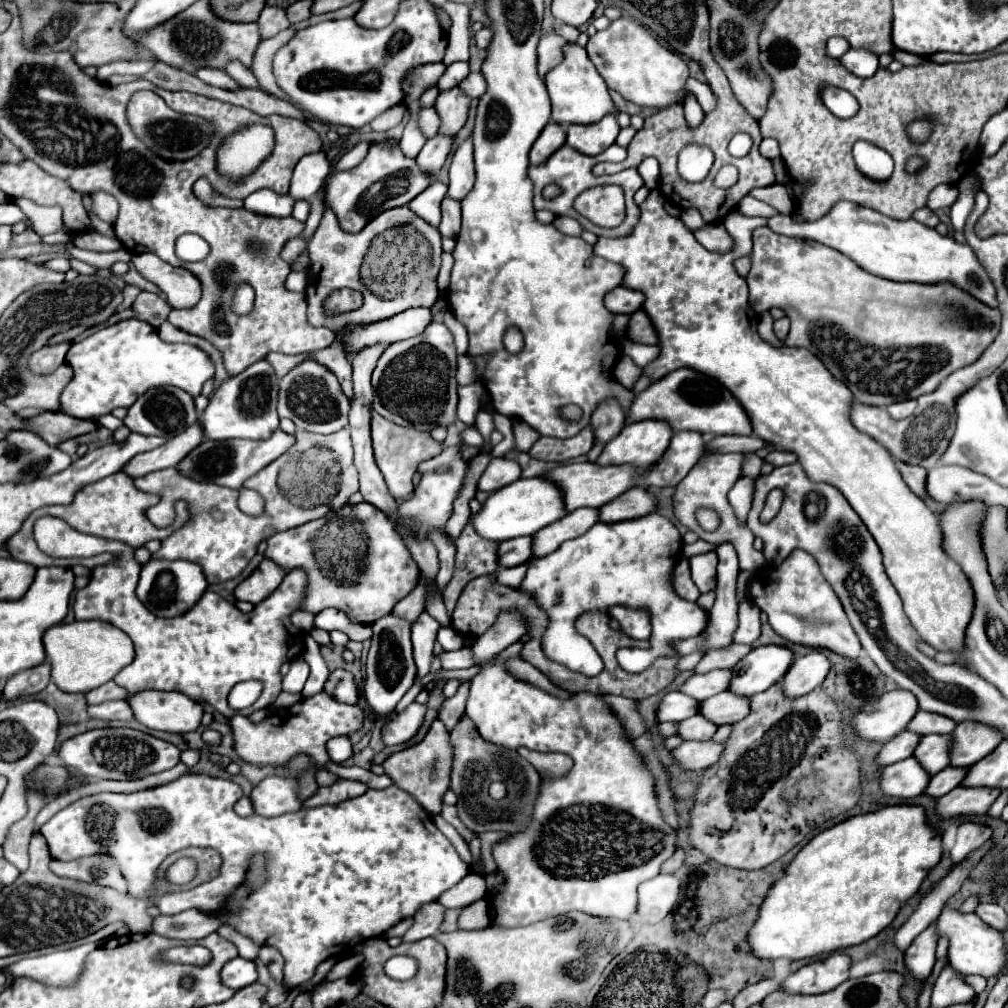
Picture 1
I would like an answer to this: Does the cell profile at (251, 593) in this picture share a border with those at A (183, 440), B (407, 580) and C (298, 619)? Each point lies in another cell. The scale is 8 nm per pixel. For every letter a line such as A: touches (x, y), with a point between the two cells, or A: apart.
A: apart
B: touches (276, 562)
C: apart

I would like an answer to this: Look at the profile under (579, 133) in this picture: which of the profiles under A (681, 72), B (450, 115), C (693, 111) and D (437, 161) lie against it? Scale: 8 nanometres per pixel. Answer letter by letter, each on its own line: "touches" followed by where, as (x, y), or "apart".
A: apart
B: apart
C: apart
D: apart

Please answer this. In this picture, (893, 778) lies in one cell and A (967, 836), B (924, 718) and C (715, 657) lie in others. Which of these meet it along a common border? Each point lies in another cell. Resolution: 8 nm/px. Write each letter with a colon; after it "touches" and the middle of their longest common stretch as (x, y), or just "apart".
A: apart
B: apart
C: apart

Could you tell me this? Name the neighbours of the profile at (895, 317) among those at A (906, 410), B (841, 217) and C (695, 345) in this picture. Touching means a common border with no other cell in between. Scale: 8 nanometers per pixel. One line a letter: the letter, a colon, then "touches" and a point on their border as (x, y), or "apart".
A: touches (900, 400)
B: touches (876, 274)
C: touches (824, 365)

